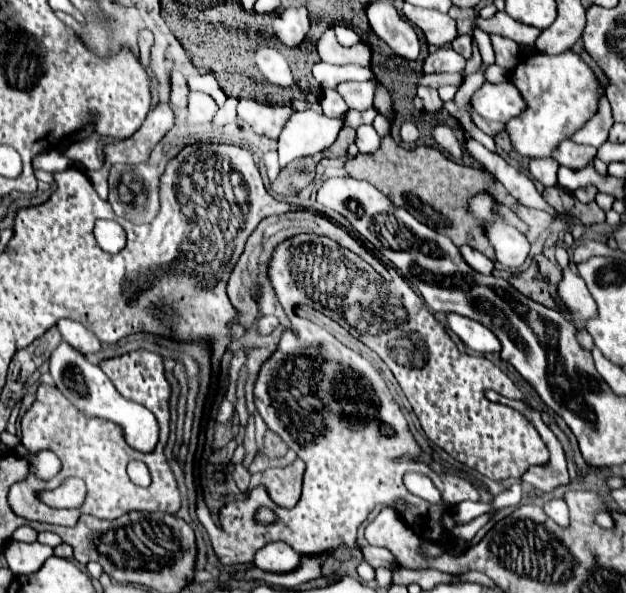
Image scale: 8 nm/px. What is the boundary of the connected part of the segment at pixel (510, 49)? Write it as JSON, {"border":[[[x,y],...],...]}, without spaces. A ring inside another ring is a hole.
{"border":[[[491,35],[491,41],[493,41],[493,49],[495,49],[495,63],[499,67],[511,71],[519,61],[519,45],[501,35]]]}

